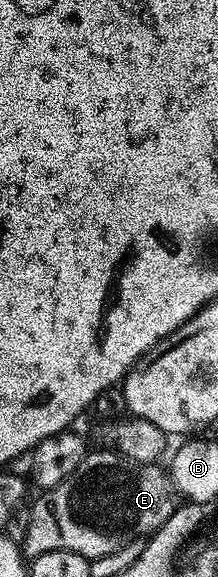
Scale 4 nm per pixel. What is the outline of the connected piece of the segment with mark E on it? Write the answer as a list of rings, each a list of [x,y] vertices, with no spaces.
[[[89,451],[68,481],[41,491],[40,497],[30,504],[32,516],[22,543],[25,557],[35,558],[48,551],[72,551],[89,561],[97,560],[106,554],[114,554],[114,550],[122,550],[122,546],[134,539],[147,537],[172,517],[178,500],[172,497],[174,485],[169,473],[165,469],[163,472],[159,463],[136,463],[115,451],[107,451]]]

